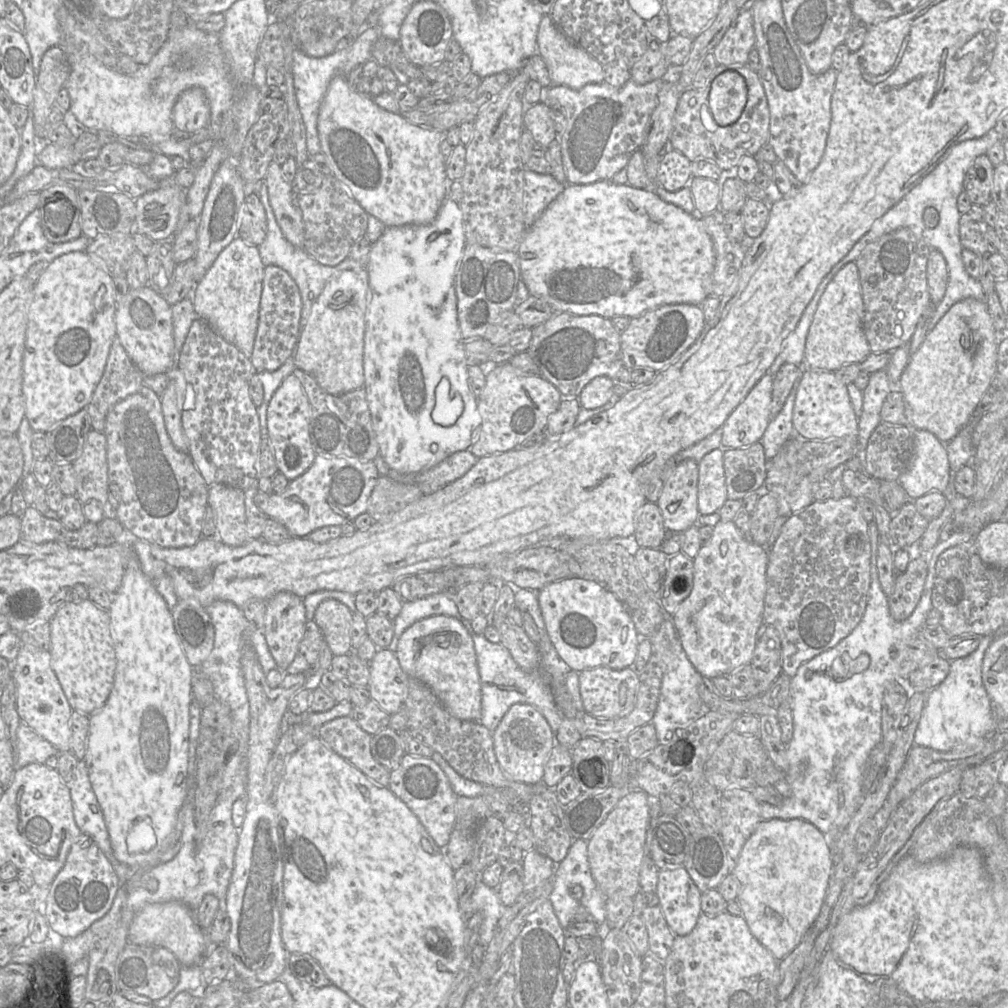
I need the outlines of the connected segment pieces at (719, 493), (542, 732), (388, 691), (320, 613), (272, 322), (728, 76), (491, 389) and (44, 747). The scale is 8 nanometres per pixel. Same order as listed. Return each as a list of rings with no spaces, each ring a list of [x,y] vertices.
[[[723,448],[714,449],[698,464],[698,511],[701,515],[718,512],[728,499],[723,454]]]
[[[515,703],[492,732],[494,752],[505,776],[529,785],[543,784],[544,765],[555,742],[546,718],[532,705]]]
[[[388,648],[378,649],[370,661],[370,678],[368,690],[371,699],[374,700],[384,711],[392,715],[403,705],[407,696],[409,676],[402,669],[396,654]]]
[[[334,599],[324,600],[318,605],[313,621],[320,628],[334,656],[349,654],[352,651],[352,613],[345,604]]]
[[[276,265],[266,266],[264,268],[257,333],[250,358],[255,371],[276,371],[293,356],[301,333],[301,312],[300,291],[290,274]]]
[[[728,70],[714,81],[709,93],[709,109],[719,126],[734,124],[741,116],[748,99],[745,78]]]
[[[509,362],[491,365],[486,370],[484,390],[477,398],[481,424],[469,450],[481,458],[517,448],[525,439],[545,430],[548,416],[559,408],[562,397],[559,390],[542,376],[524,373]]]
[[[21,719],[16,737],[15,770],[30,763],[45,764],[45,761],[51,755],[58,755],[59,758],[59,750],[26,723],[21,722]]]

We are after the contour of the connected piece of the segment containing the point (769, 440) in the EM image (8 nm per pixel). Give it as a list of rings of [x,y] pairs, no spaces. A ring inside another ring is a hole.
[[[796,379],[783,408],[776,416],[771,418],[759,441],[764,448],[766,460],[773,458],[793,435],[794,426],[792,417],[799,381],[800,379]]]

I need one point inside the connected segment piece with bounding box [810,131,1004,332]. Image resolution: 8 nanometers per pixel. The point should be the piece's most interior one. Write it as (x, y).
(940, 189)

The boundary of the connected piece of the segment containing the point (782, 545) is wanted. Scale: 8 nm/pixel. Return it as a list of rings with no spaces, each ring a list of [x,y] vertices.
[[[847,494],[838,500],[831,497],[825,501],[813,501],[809,506],[787,519],[781,528],[777,540],[769,548],[763,621],[767,626],[773,626],[779,634],[782,647],[782,673],[788,675],[790,678],[795,675],[801,664],[833,648],[842,639],[847,637],[862,619],[868,601],[870,586],[870,538],[868,525],[869,523],[861,514],[857,499]]]

